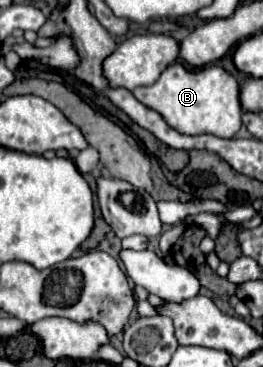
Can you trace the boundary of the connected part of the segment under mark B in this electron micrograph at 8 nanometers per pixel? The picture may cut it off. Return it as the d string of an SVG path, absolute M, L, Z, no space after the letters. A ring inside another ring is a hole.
M174 63L168 67L154 85L136 87L134 97L142 101L146 107L152 107L168 119L170 127L186 135L200 135L210 133L216 137L230 139L238 133L242 121L242 107L240 107L240 89L236 79L218 65L204 67L198 71L188 71L182 63Z

